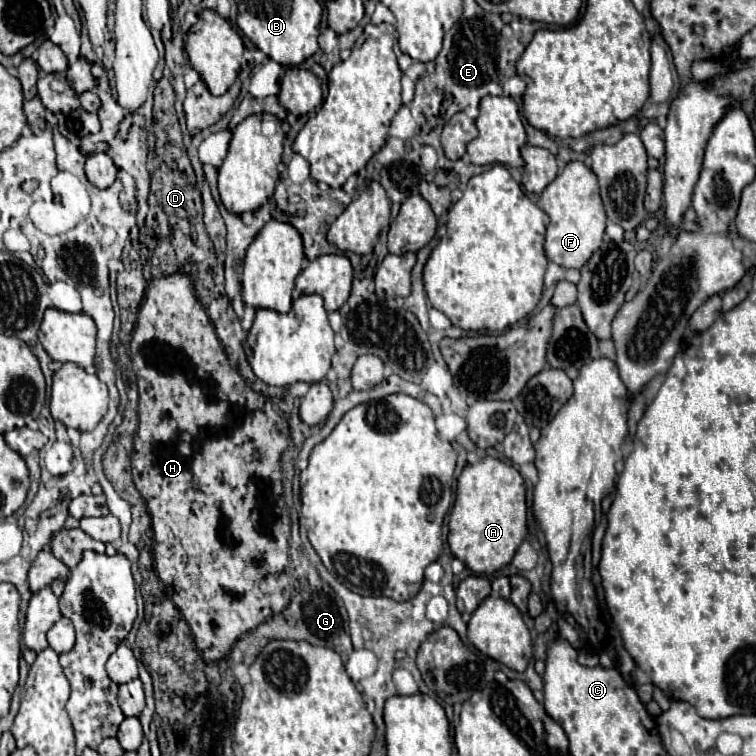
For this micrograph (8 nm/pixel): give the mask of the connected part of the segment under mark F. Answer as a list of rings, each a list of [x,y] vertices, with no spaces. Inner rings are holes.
[[[580,160],[568,162],[544,188],[538,204],[550,216],[544,242],[548,260],[564,268],[582,268],[590,260],[590,254],[602,244],[602,234],[606,228],[606,212],[598,190],[598,178],[592,168]]]

